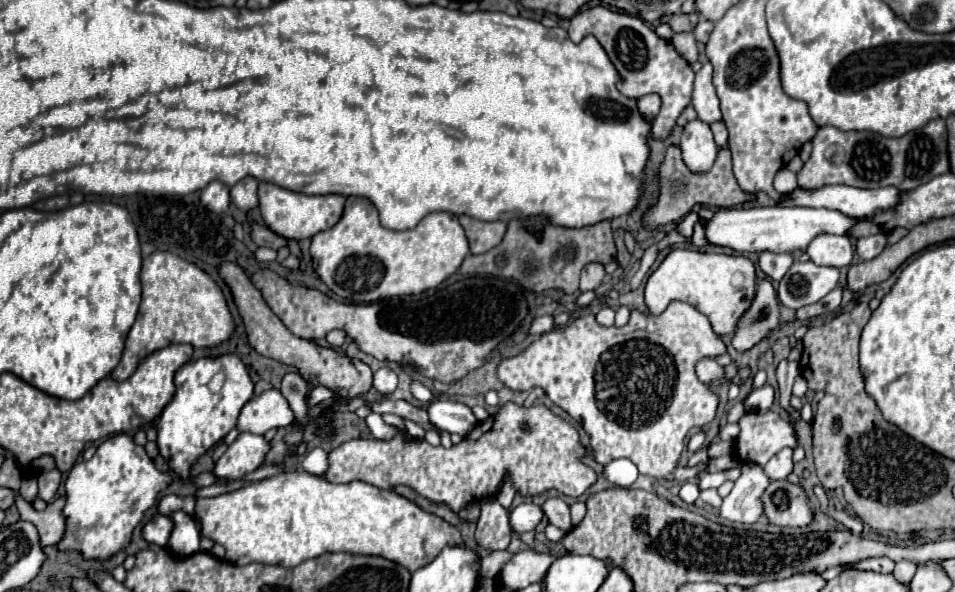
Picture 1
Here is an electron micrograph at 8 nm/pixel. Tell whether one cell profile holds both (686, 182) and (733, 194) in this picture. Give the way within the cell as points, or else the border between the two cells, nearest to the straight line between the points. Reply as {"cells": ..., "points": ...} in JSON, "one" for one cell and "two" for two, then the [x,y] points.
{"cells":"one","points":[[710,181]]}

